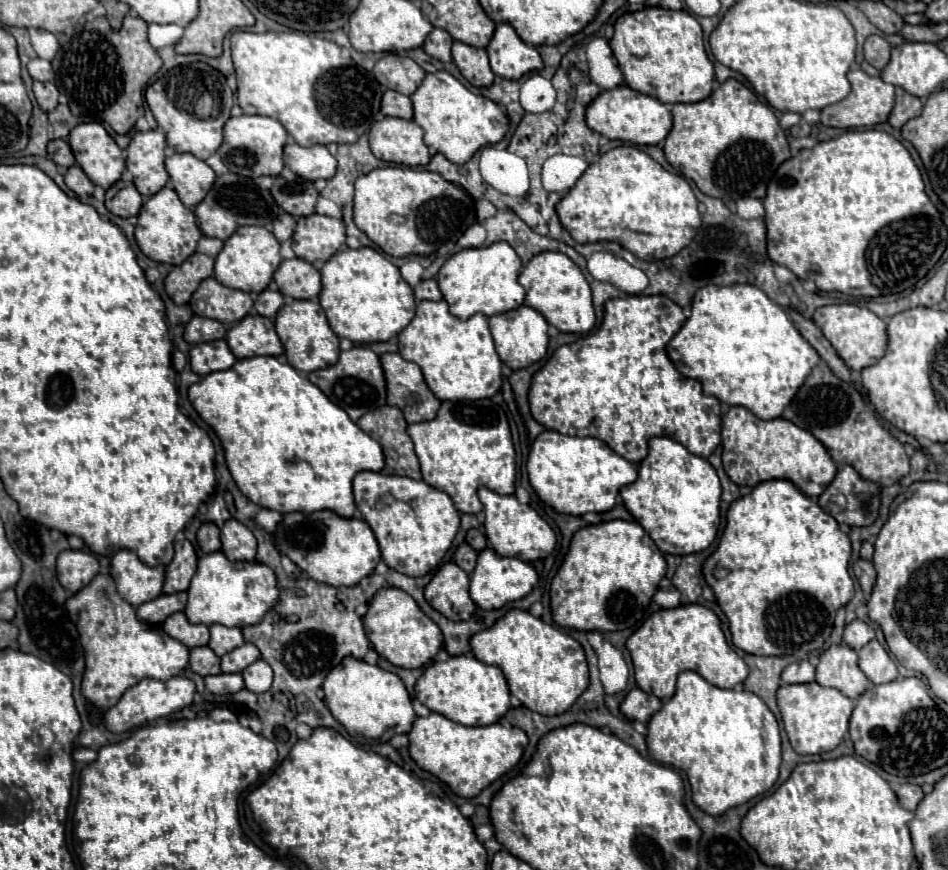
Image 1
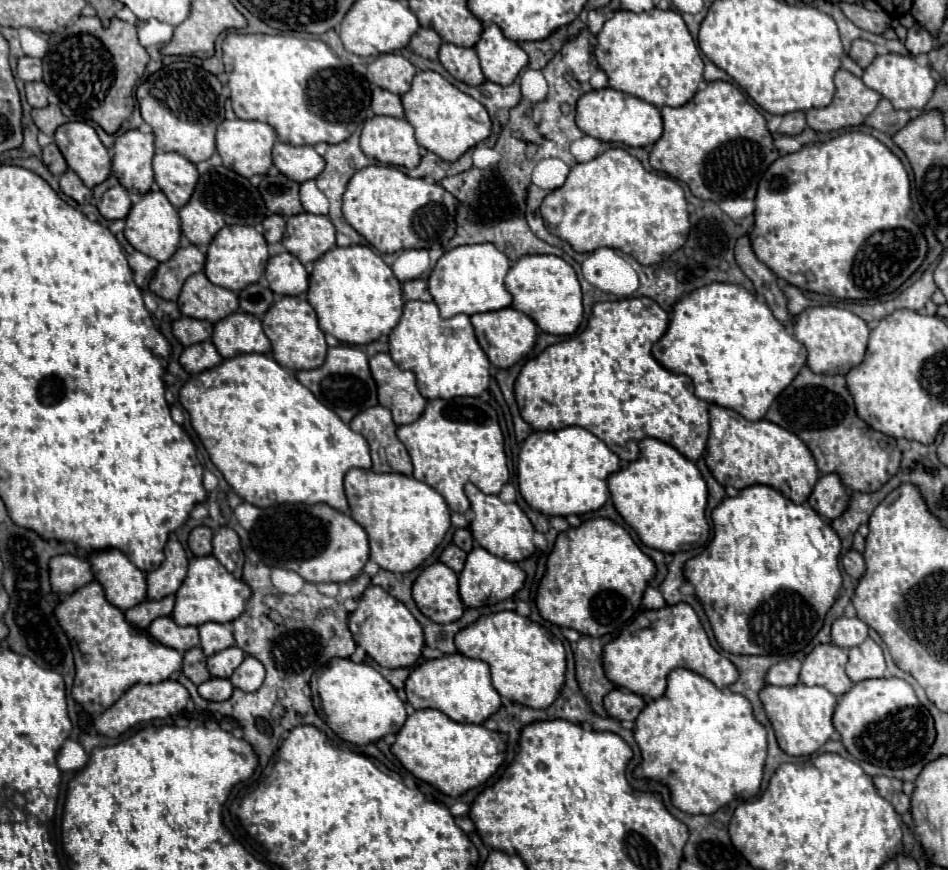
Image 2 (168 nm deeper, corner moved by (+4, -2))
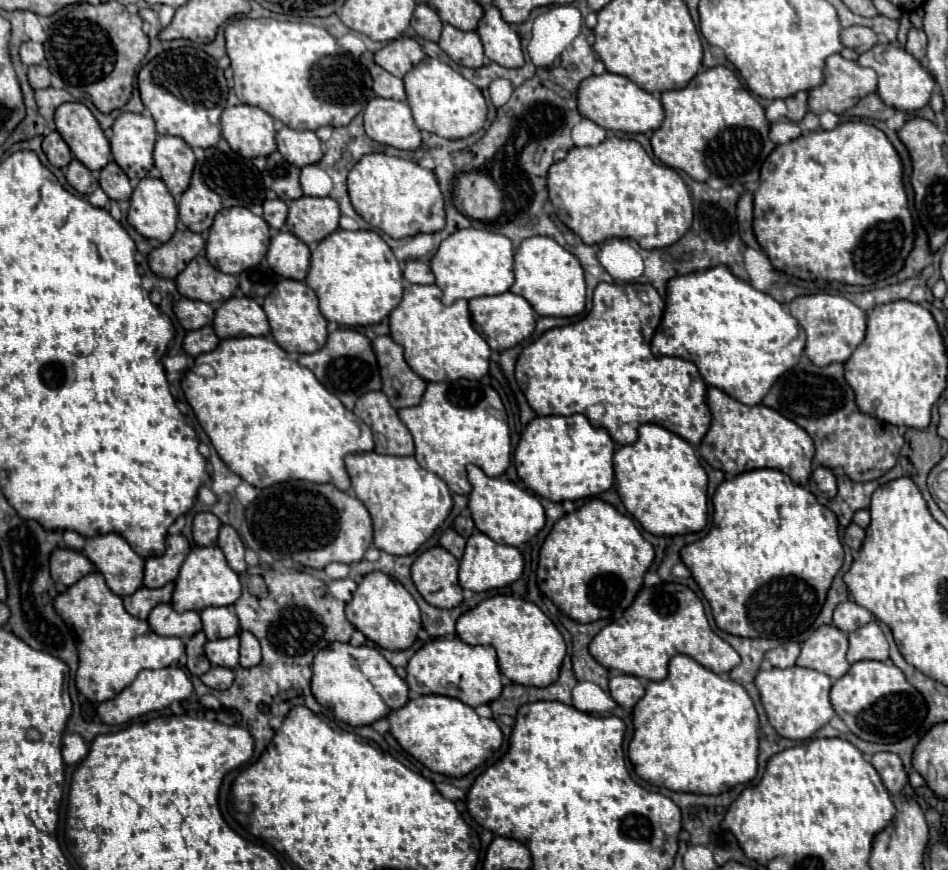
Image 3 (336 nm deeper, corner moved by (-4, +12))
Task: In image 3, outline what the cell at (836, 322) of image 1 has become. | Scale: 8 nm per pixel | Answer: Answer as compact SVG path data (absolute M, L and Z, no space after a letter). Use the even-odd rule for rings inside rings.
M809 294L791 300L789 312L799 320L807 334L805 342L805 356L815 366L829 366L833 362L847 362L851 352L863 342L867 316L865 312L855 306L851 300L835 294Z

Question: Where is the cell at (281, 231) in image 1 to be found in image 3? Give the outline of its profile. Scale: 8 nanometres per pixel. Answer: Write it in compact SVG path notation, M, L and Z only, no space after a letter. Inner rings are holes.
M281 198L275 200L265 200L263 202L263 218L271 228L281 228L287 218L287 202Z

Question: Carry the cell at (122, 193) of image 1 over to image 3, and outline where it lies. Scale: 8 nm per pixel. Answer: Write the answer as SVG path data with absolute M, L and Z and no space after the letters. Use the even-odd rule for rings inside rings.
M109 162L99 176L99 186L103 188L103 192L111 198L111 200L129 200L131 198L131 184L125 176L125 172L115 164Z

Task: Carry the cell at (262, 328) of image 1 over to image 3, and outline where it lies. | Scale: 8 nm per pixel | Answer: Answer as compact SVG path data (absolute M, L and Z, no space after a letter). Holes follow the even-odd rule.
M233 296L215 310L213 330L221 340L235 336L267 336L269 322L263 308L253 298Z

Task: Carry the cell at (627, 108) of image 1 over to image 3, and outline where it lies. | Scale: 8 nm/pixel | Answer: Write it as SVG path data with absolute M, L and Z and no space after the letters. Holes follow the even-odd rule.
M603 72L601 76L589 76L579 84L577 108L583 118L593 120L605 130L625 134L645 134L657 130L663 122L663 106L655 94L645 92L625 76Z

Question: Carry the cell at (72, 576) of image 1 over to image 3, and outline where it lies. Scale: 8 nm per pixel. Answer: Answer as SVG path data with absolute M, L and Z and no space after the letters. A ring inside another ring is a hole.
M71 548L53 550L49 566L51 566L51 578L59 586L73 586L77 580L81 580L85 574L93 570L89 558Z

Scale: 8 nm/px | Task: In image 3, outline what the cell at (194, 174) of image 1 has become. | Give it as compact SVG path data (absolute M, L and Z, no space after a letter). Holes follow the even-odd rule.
M159 136L153 150L155 168L161 172L161 180L165 182L167 190L179 200L179 196L189 186L189 178L195 166L195 154L181 138L173 136Z

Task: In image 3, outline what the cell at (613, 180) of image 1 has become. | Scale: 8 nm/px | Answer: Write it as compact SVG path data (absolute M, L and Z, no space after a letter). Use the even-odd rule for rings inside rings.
M611 136L595 148L571 148L563 160L551 164L547 190L557 218L585 244L603 244L609 238L633 238L647 250L665 248L677 242L693 220L691 194L681 176L673 168L657 164L639 142L627 138Z

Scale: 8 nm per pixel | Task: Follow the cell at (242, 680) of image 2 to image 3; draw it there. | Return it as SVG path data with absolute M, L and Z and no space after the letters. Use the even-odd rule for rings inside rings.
M241 630L239 632L239 664L249 668L249 666L257 666L257 662L261 662L261 648L259 648L259 642L253 634L249 634L247 630Z

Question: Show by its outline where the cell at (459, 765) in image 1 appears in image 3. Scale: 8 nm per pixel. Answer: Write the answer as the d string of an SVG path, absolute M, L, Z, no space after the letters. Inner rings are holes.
M425 694L413 698L403 708L391 710L387 720L391 726L389 732L405 752L409 752L431 772L439 772L449 778L461 778L469 774L503 744L503 734L495 720L477 716L471 706L449 696Z

